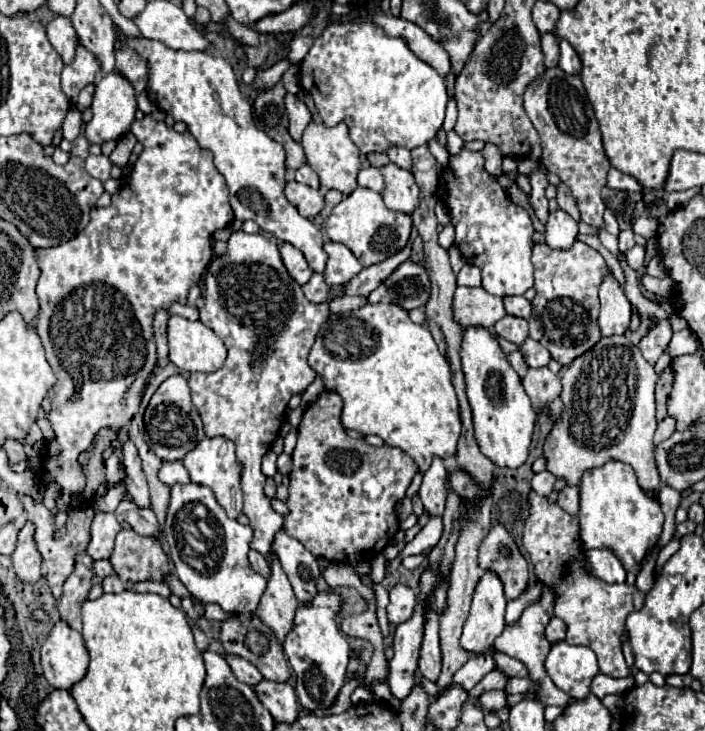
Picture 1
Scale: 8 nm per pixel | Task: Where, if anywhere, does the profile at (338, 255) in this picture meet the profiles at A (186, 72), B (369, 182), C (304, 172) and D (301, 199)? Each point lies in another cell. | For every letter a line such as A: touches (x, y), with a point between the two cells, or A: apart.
A: touches (326, 255)
B: apart
C: apart
D: apart

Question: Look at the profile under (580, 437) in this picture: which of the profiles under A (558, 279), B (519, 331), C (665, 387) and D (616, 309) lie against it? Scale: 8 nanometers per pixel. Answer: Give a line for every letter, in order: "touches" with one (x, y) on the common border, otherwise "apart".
A: touches (585, 352)
B: apart
C: touches (654, 396)
D: touches (613, 334)

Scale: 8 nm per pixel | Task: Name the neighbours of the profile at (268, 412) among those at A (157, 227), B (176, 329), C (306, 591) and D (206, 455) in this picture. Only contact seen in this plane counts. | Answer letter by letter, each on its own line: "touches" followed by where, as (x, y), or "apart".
A: touches (206, 269)
B: touches (223, 344)
C: touches (272, 538)
D: touches (237, 460)

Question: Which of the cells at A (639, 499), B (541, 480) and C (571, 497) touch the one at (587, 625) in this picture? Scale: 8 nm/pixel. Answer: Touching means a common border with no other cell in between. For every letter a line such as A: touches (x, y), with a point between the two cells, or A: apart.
A: touches (579, 533)
B: touches (539, 494)
C: touches (565, 510)

